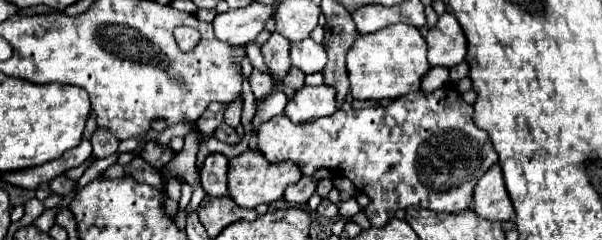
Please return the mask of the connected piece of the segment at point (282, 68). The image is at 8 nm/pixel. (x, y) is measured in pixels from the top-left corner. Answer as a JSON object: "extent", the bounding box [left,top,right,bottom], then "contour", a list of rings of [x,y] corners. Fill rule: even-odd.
{"extent":[261,32,291,80],"contour":[[[273,32],[271,38],[261,46],[261,54],[263,54],[263,60],[269,68],[269,72],[281,80],[289,68],[291,68],[291,58],[289,58],[289,46],[291,42],[287,42],[287,38],[283,38],[281,34]]]}

